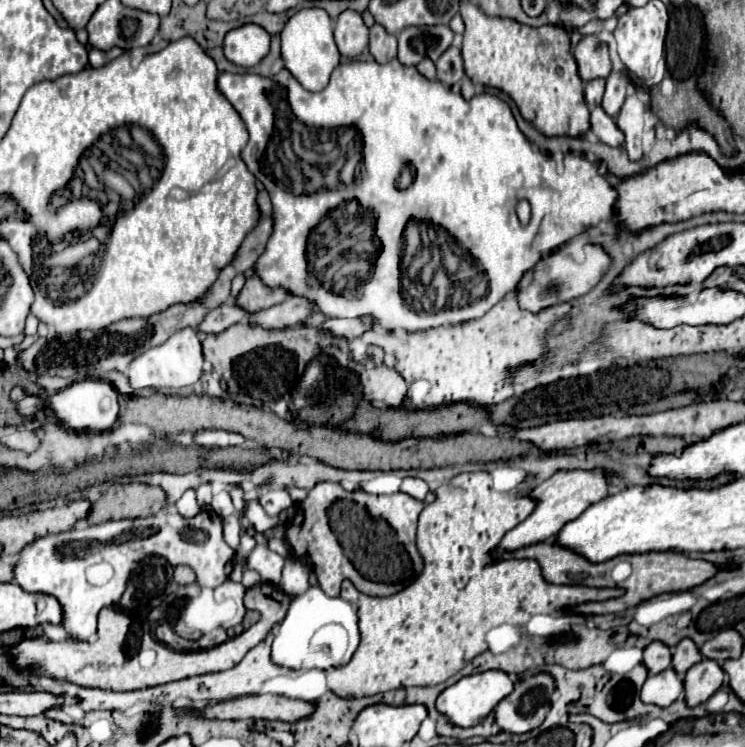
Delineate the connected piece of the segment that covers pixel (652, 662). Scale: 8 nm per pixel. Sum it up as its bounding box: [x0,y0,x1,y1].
[644,641,672,675]

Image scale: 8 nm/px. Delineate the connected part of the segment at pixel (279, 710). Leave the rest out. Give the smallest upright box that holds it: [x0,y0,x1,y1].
[200,695,316,723]

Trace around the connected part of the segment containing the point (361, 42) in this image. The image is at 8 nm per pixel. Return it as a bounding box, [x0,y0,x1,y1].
[334,11,368,59]

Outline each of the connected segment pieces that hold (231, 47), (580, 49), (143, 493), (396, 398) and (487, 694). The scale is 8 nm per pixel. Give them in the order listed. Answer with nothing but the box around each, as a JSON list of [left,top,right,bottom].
[[224,25,270,67],[574,35,612,81],[88,483,166,523],[360,365,406,409],[436,671,514,727]]

